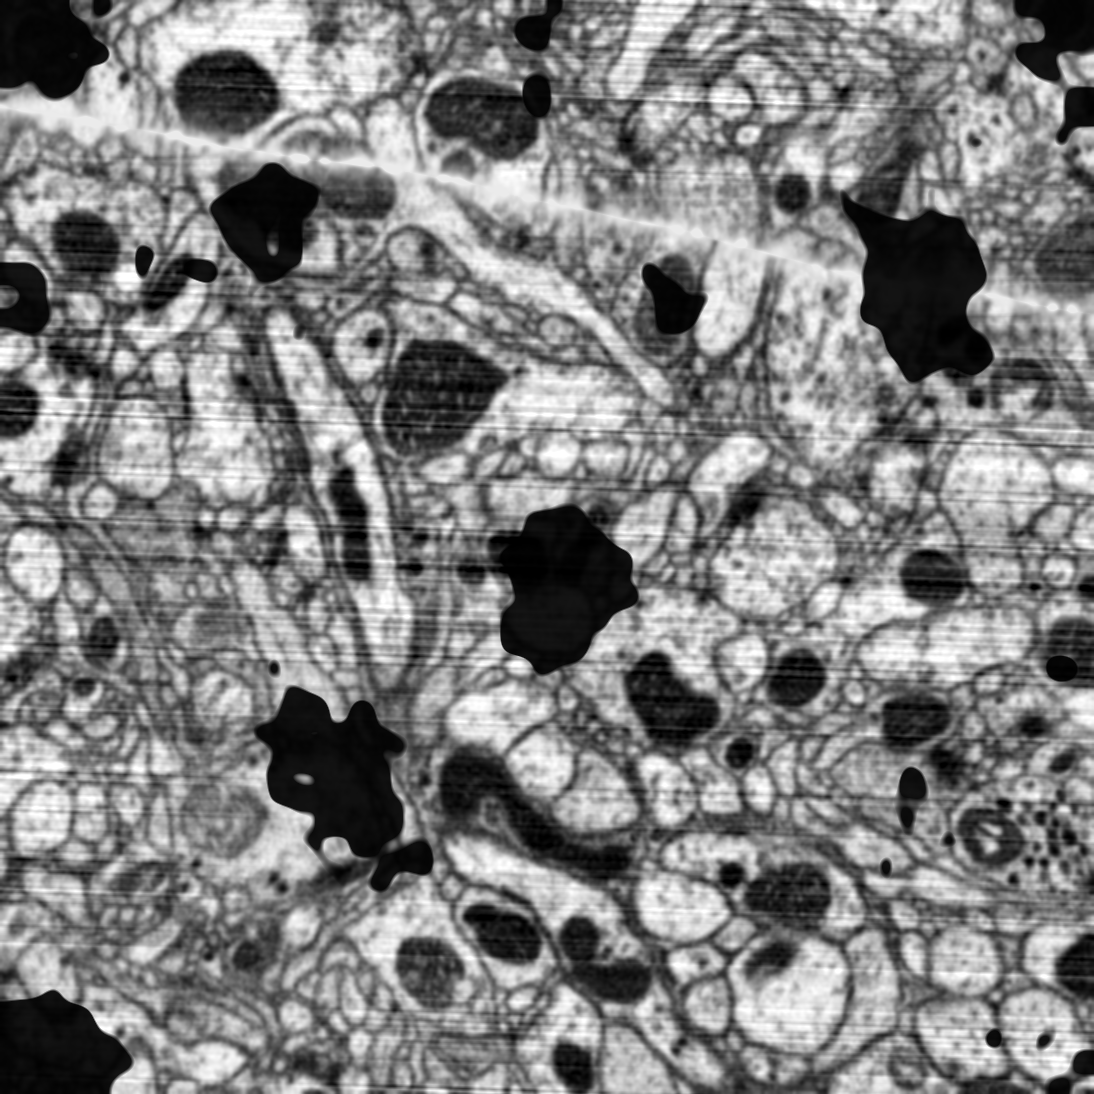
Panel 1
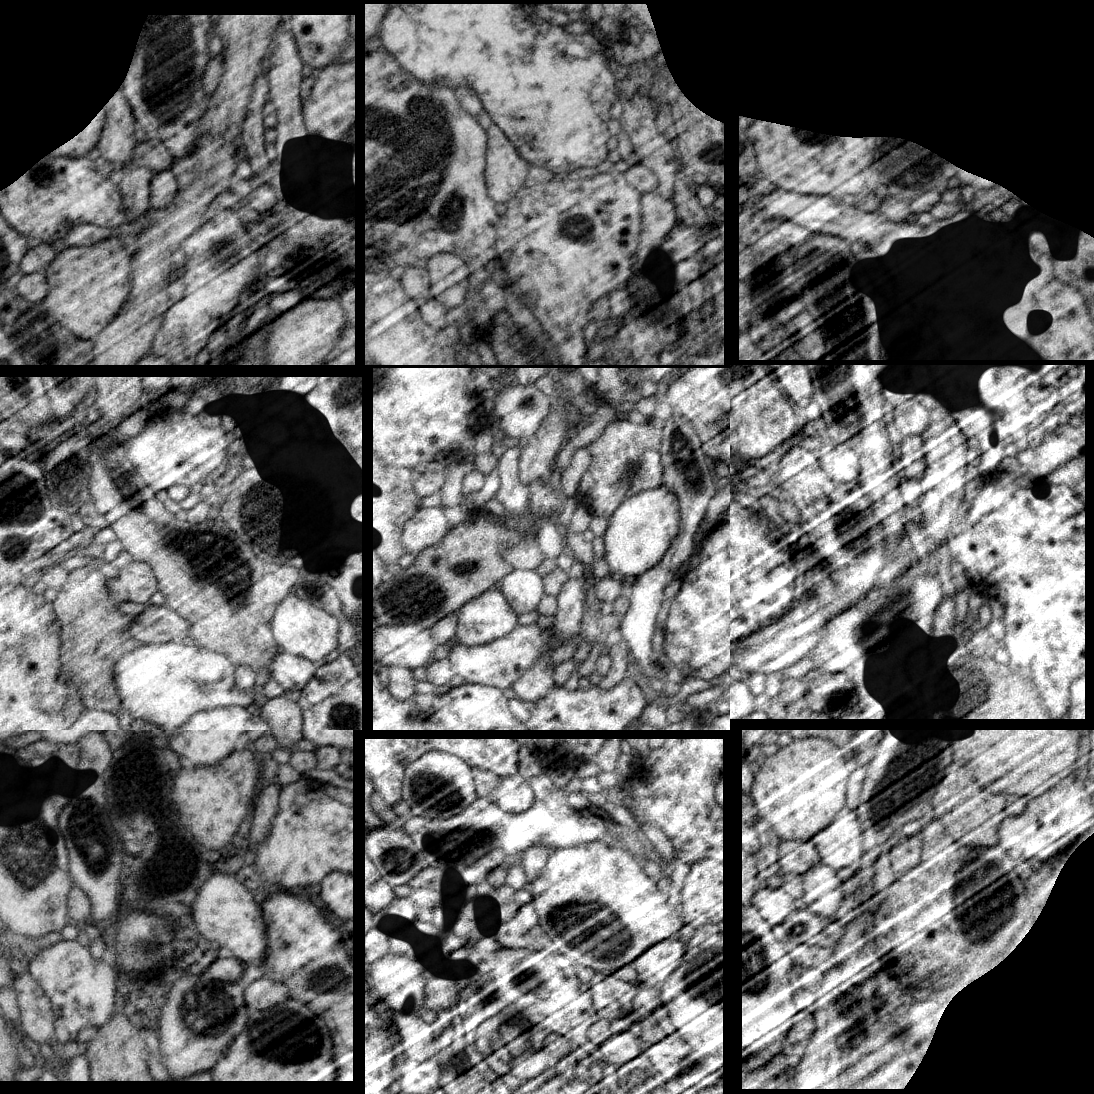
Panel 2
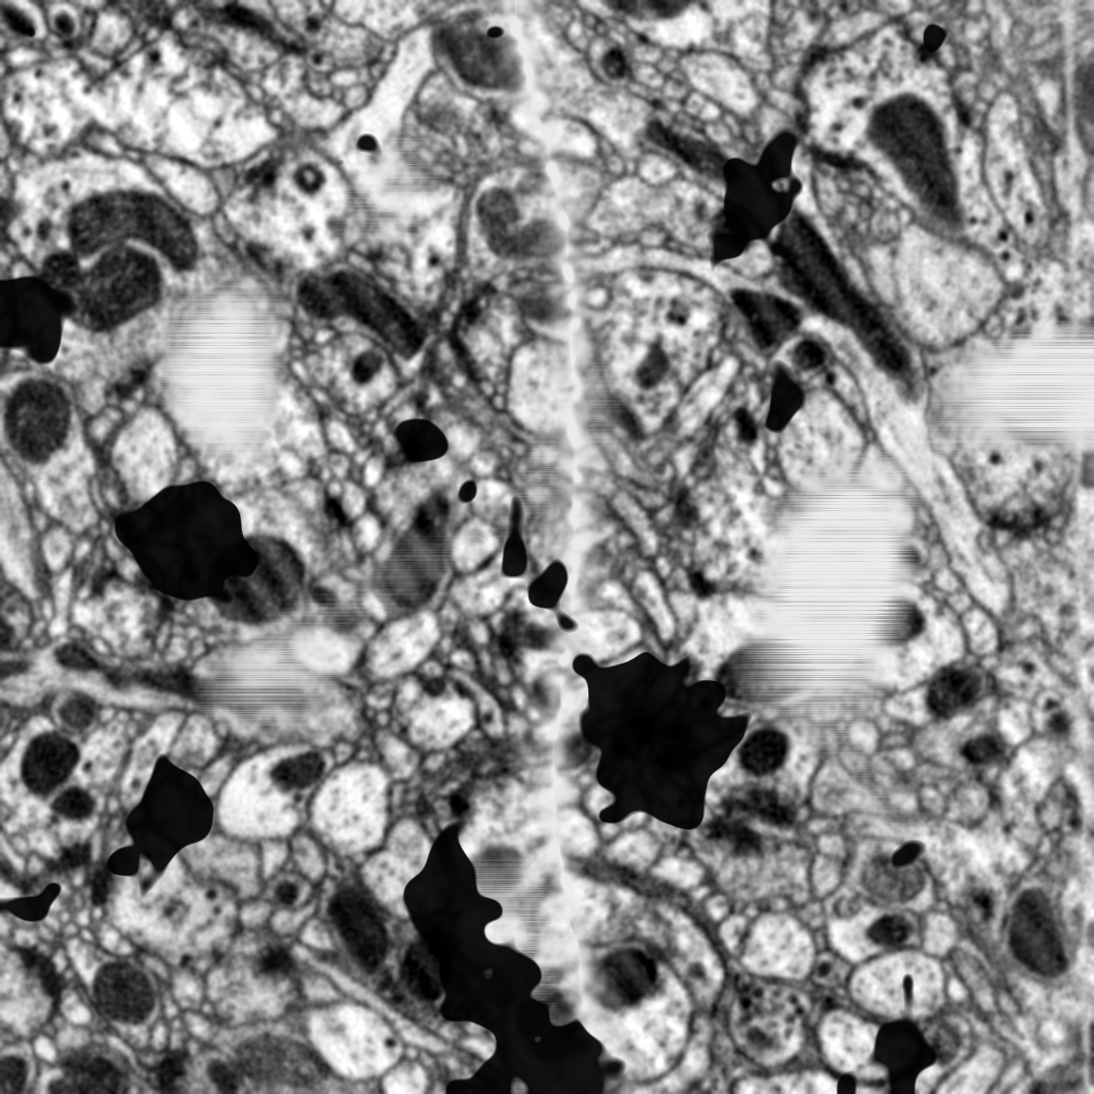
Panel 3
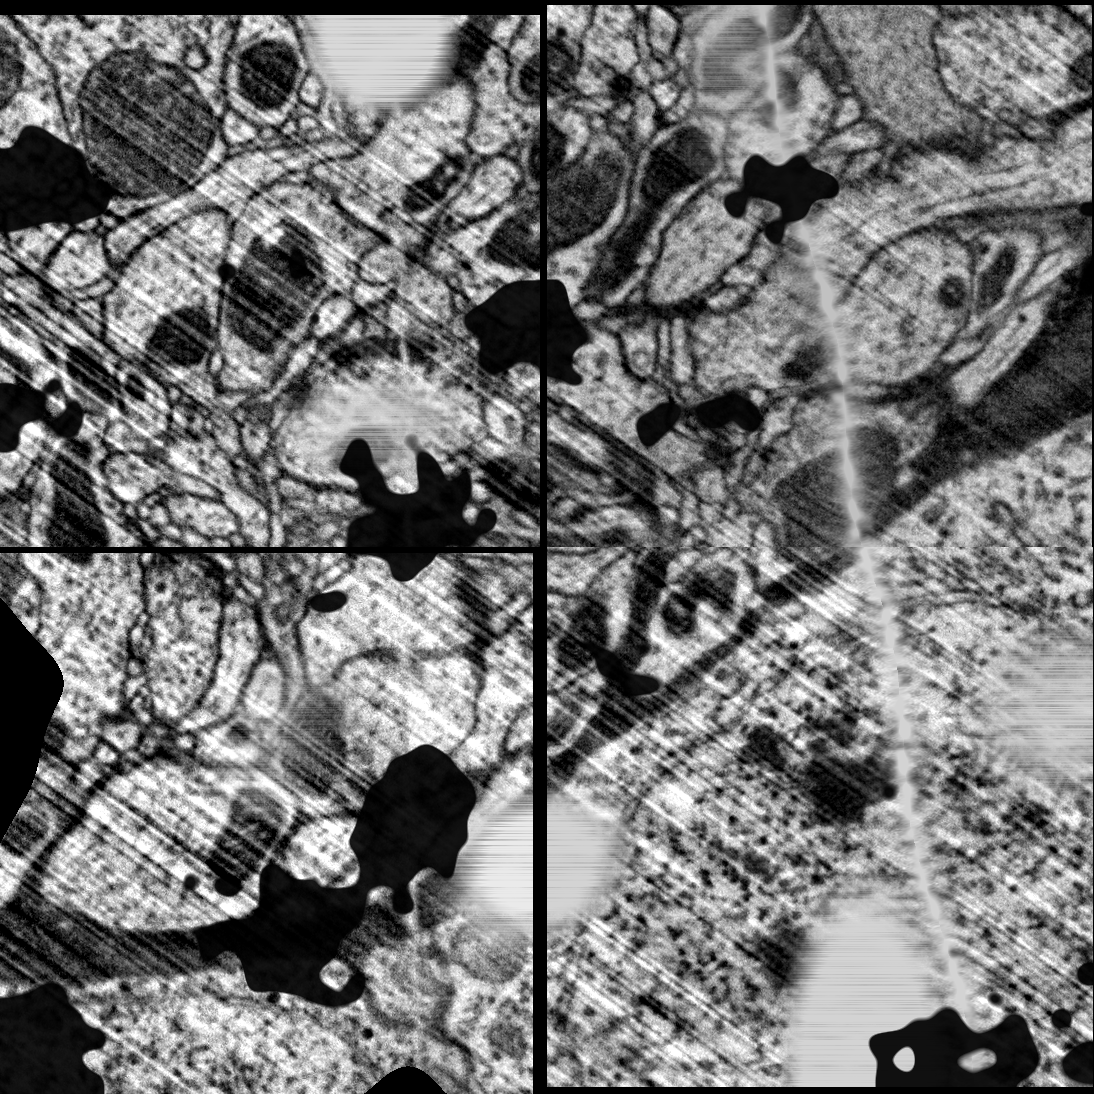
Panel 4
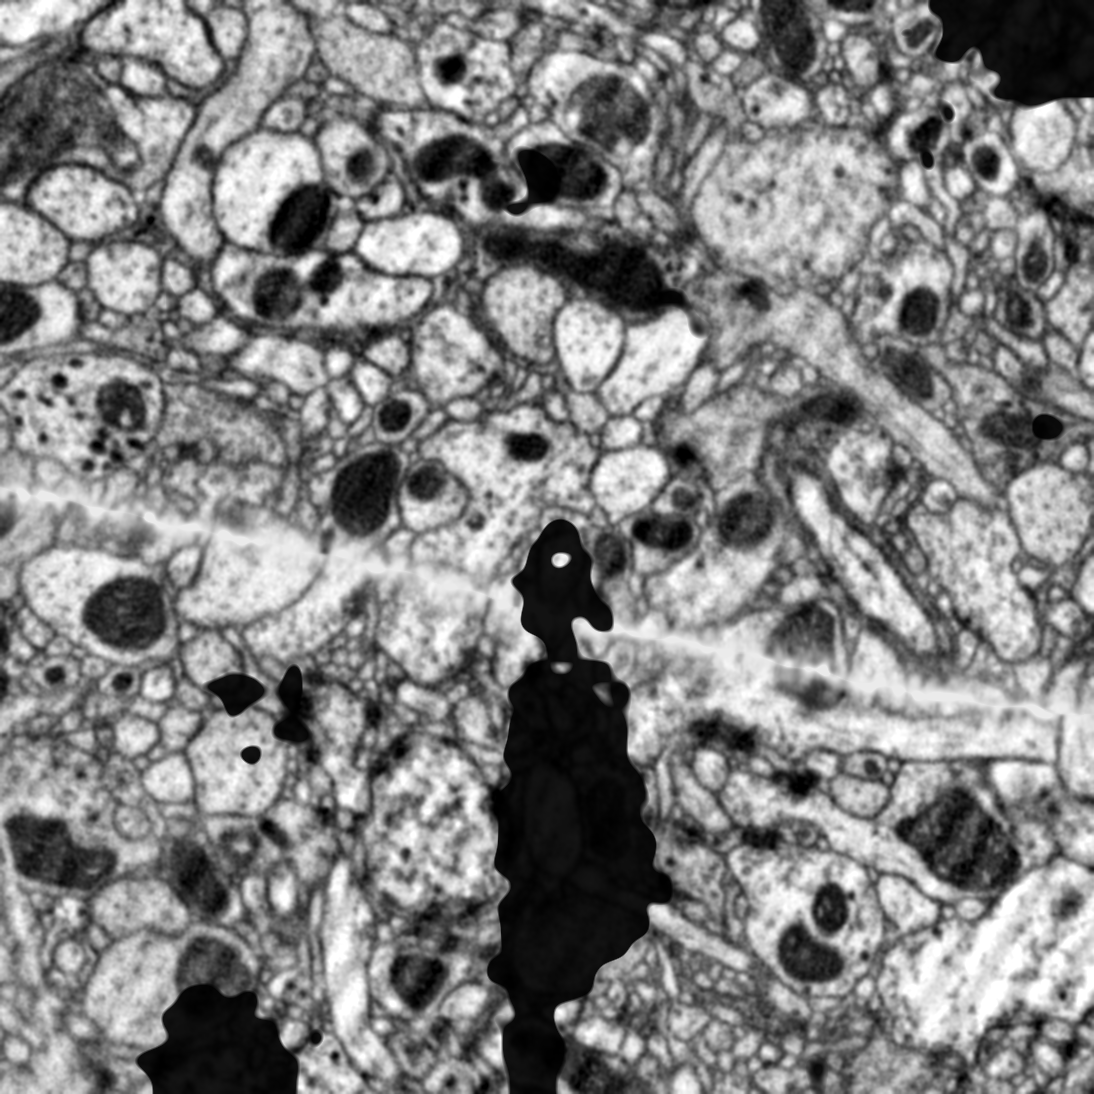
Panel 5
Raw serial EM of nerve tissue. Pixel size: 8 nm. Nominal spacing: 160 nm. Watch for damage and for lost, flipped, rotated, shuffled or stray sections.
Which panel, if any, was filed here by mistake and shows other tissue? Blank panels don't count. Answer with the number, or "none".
4

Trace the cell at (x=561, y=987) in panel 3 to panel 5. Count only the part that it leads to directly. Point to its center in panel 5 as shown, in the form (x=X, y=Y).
(x=353, y=164)

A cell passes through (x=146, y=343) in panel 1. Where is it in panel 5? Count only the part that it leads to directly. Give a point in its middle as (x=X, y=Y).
(x=1080, y=763)

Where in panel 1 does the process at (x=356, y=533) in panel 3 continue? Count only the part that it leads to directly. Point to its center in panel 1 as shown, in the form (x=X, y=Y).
(x=557, y=453)

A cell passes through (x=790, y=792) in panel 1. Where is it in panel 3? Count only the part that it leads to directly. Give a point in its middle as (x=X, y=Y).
(x=600, y=800)

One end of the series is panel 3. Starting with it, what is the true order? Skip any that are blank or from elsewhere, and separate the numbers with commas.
3, 2, 5, 1

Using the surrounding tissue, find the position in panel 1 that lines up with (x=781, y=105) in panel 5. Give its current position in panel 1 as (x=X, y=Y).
(x=270, y=930)

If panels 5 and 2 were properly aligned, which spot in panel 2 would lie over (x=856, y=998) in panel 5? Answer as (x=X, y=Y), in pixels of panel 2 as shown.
(x=619, y=161)

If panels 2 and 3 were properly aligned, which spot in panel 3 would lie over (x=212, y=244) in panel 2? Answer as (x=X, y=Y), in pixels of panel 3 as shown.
(x=28, y=423)

